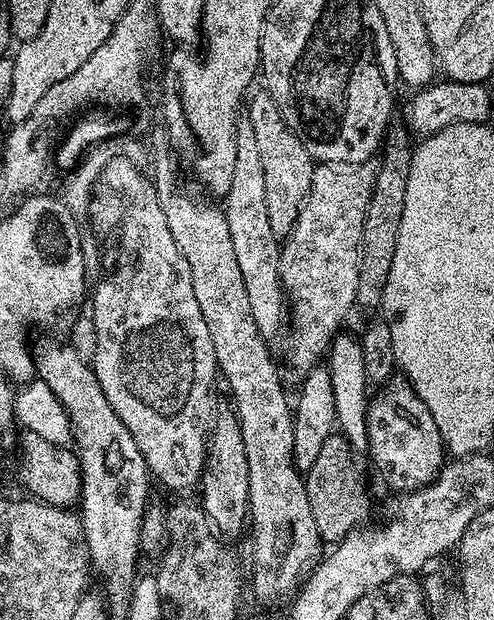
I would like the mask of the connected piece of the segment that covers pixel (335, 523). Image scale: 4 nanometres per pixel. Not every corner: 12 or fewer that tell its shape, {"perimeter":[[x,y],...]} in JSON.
{"perimeter":[[345,436],[323,441],[303,475],[315,529],[329,545],[369,511]]}

